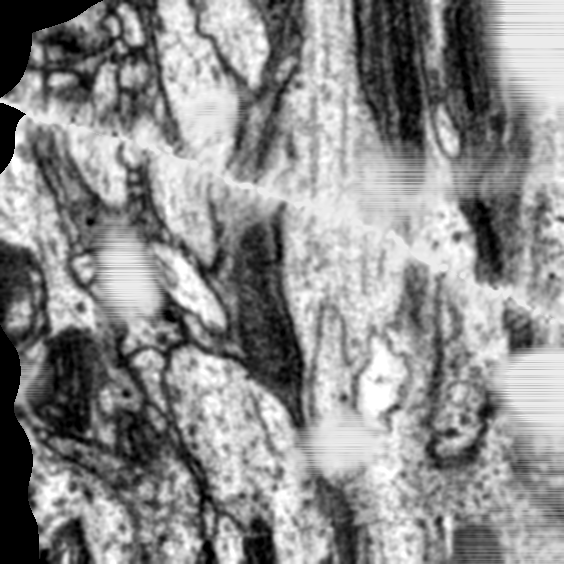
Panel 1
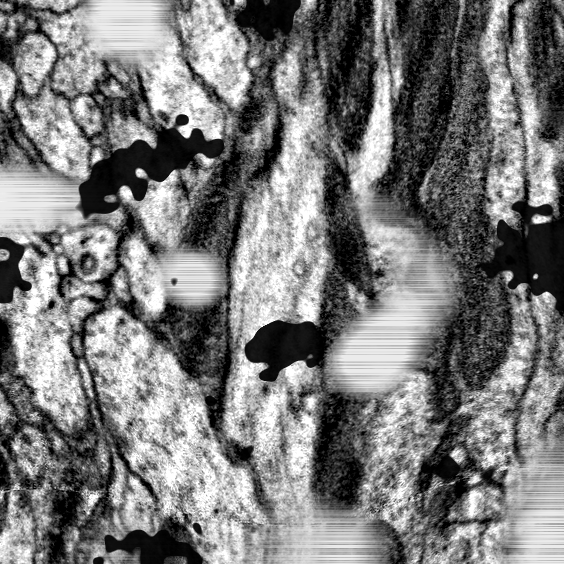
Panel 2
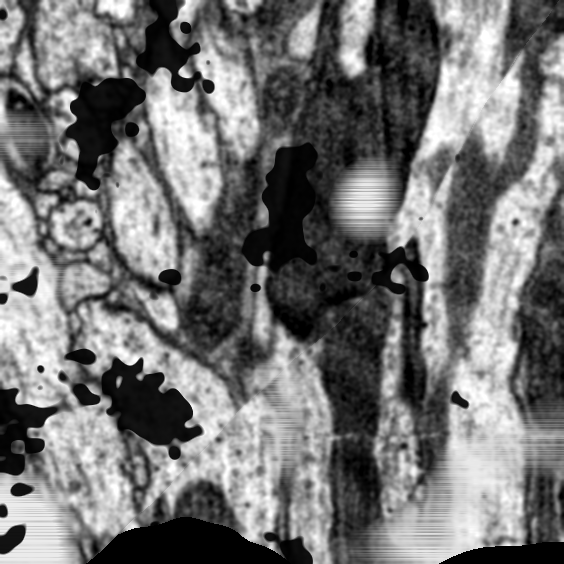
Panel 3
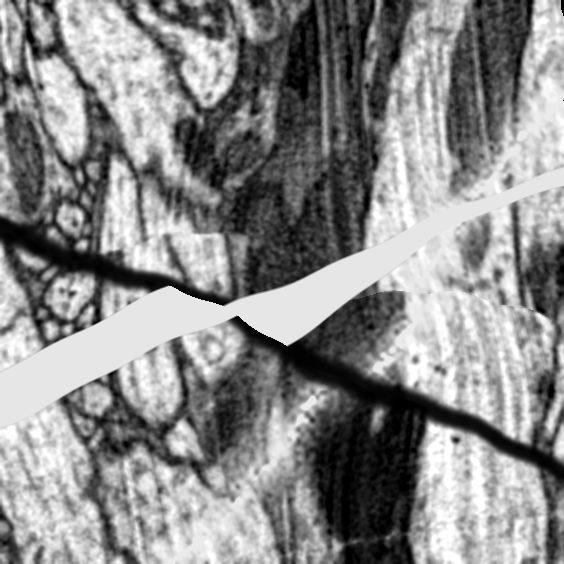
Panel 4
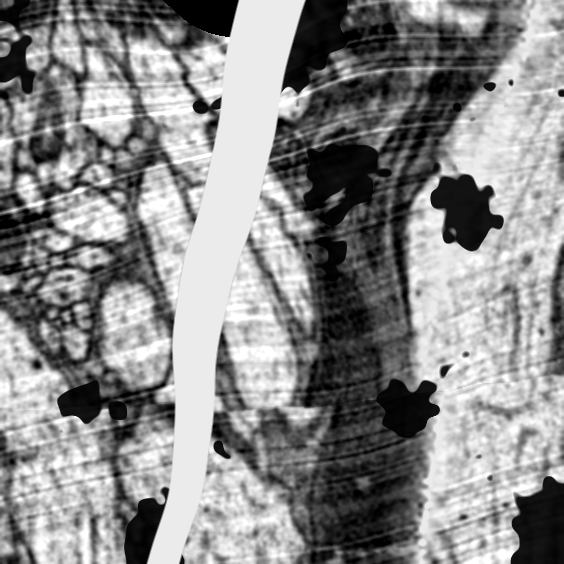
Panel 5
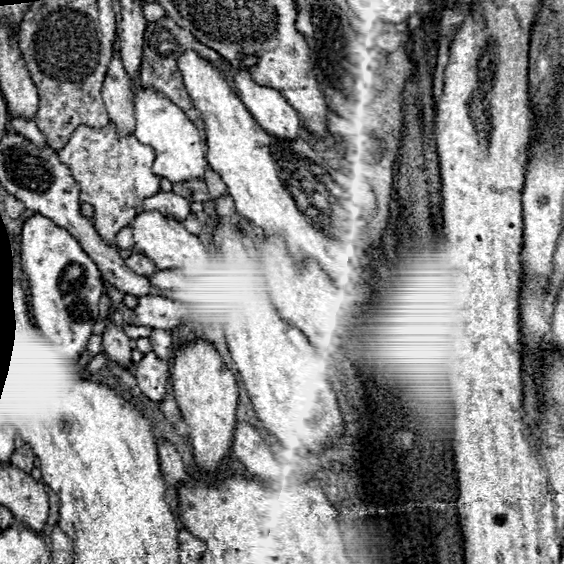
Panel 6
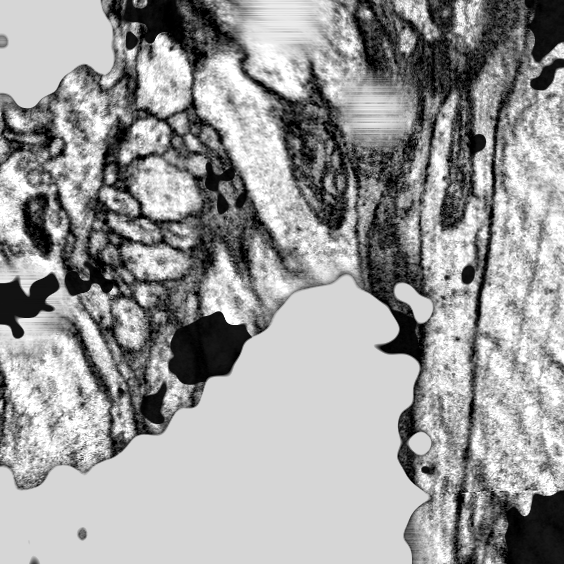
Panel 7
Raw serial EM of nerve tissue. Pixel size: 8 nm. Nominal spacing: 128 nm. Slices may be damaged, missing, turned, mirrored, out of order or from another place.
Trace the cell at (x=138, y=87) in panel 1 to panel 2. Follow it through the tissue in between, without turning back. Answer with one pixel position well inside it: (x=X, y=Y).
(x=116, y=69)

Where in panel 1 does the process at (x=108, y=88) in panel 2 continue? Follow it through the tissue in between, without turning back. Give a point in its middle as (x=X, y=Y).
(x=126, y=105)

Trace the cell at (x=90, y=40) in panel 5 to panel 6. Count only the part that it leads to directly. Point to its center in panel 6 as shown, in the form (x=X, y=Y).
(x=165, y=44)

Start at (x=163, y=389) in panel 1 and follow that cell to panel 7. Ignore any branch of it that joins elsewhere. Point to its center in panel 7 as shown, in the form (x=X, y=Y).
(x=133, y=328)

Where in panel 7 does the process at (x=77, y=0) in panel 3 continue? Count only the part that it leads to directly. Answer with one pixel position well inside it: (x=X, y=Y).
(x=94, y=125)

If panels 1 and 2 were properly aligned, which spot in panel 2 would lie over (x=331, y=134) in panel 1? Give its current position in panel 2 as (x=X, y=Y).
(x=291, y=121)

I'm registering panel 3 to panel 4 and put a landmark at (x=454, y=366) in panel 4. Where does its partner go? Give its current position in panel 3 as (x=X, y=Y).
(x=463, y=233)

